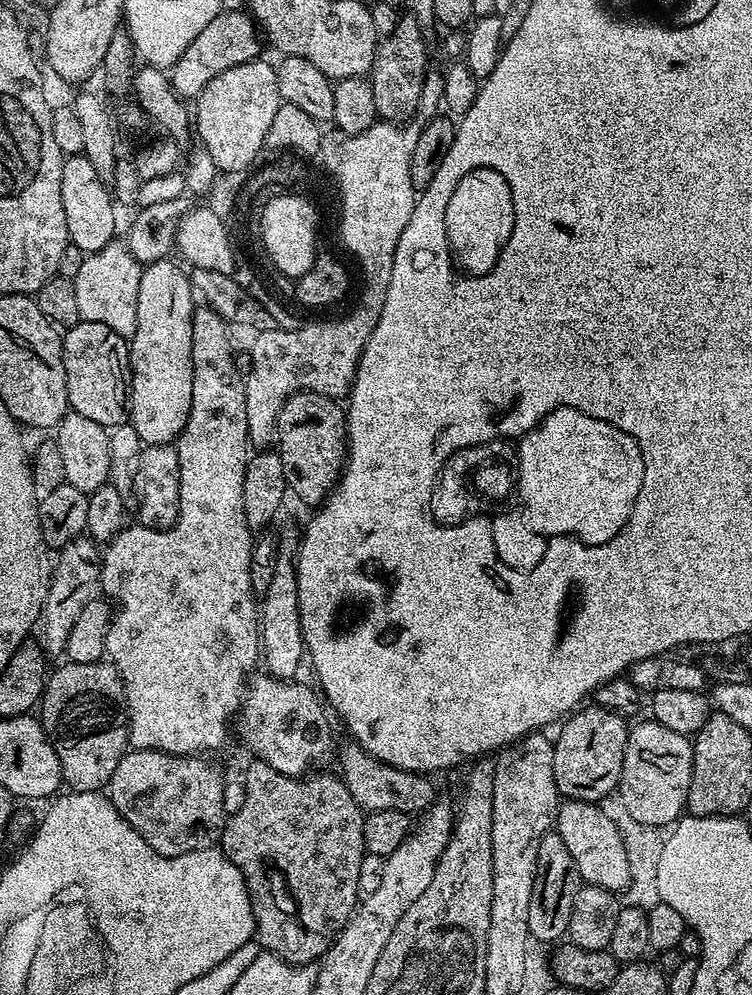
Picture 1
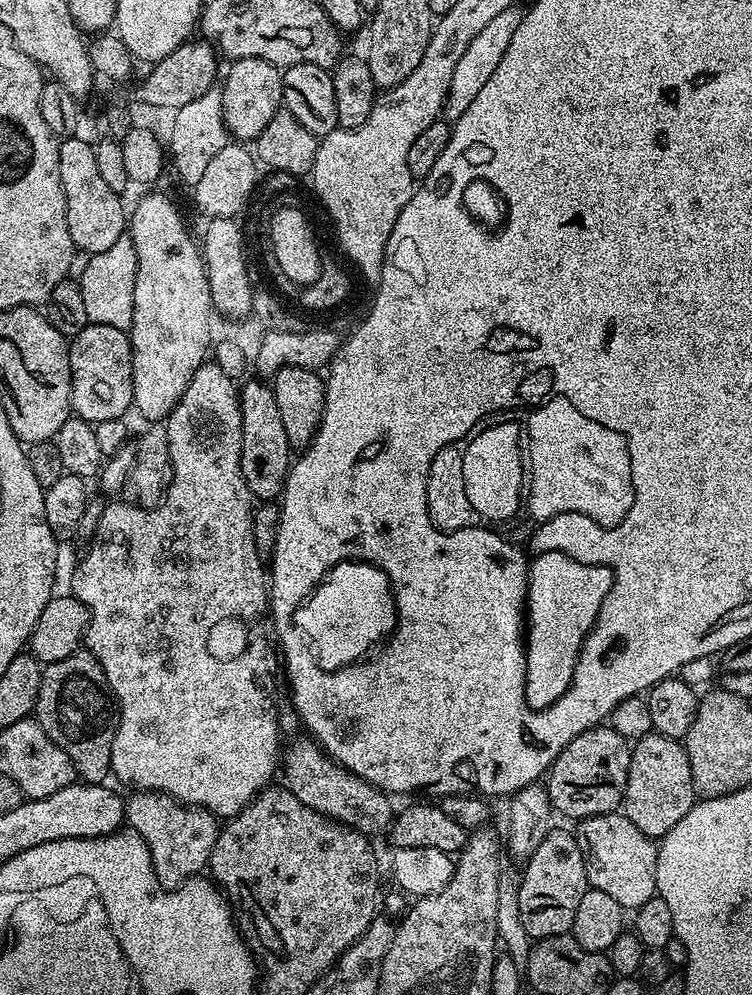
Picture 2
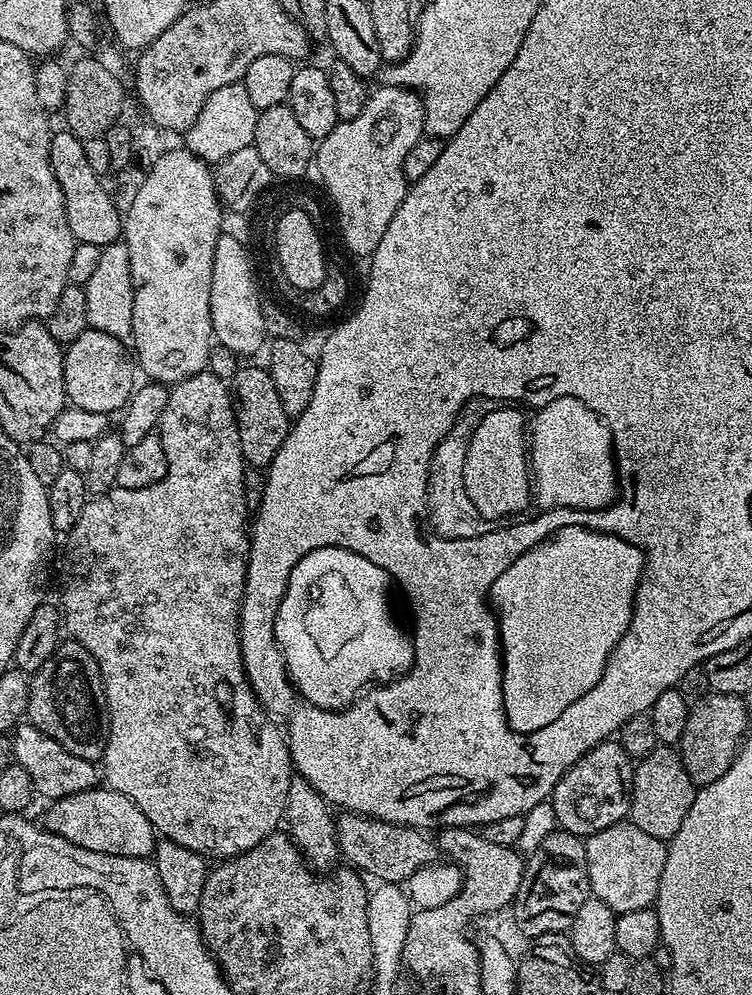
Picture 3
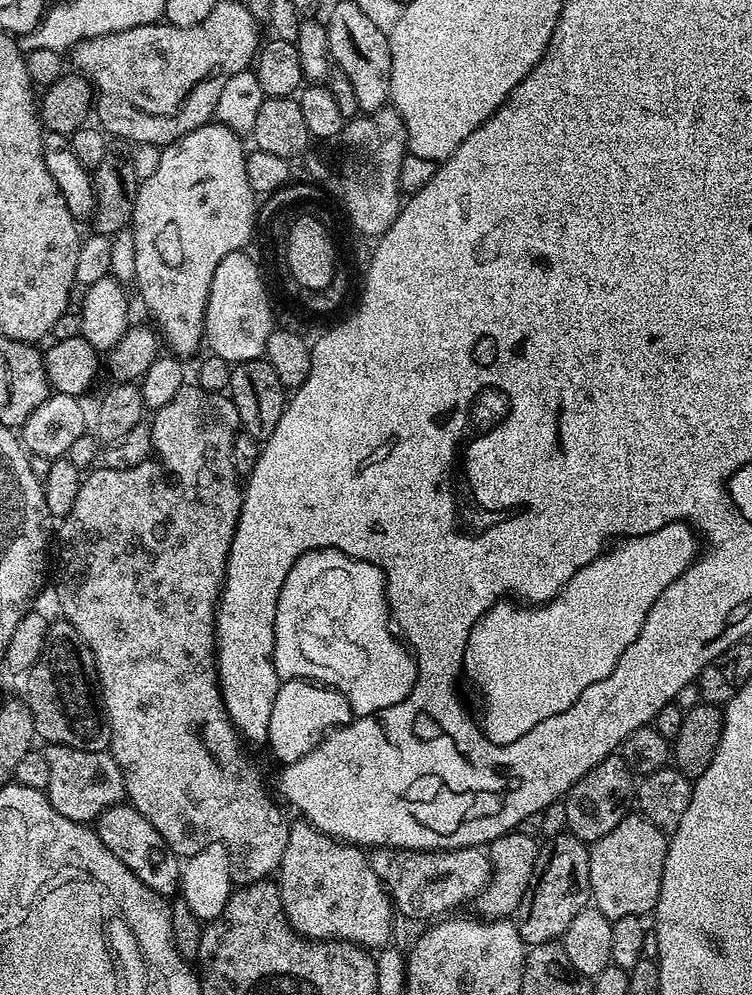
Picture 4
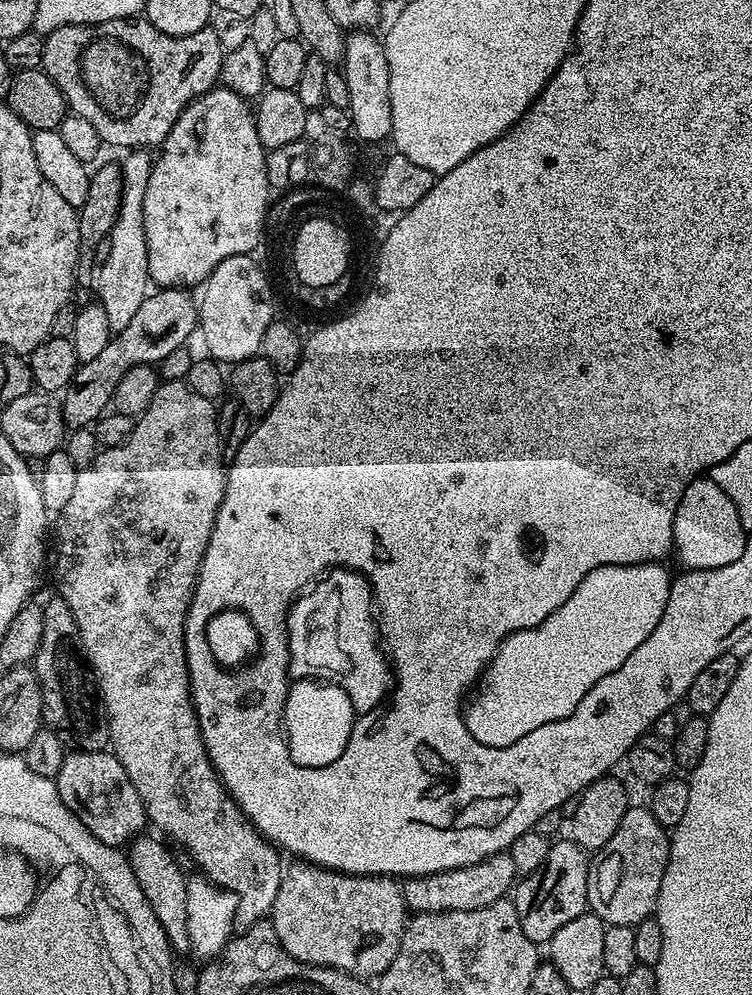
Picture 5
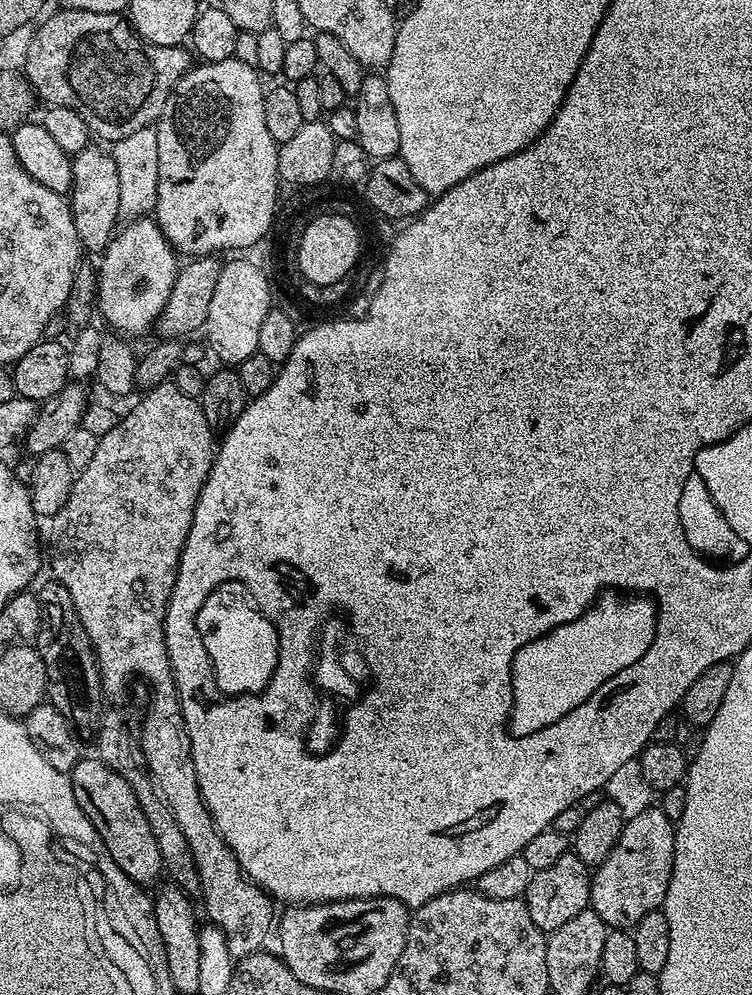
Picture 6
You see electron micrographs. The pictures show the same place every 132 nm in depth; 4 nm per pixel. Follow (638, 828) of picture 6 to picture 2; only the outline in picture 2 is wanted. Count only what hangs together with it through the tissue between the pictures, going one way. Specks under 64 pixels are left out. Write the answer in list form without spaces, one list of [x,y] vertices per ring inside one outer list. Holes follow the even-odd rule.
[[[619,811],[588,816],[575,825],[574,835],[582,850],[588,883],[593,888],[610,894],[614,902],[626,910],[642,906],[656,891],[656,849],[653,837],[642,834],[630,818]]]

